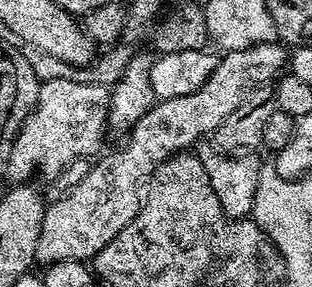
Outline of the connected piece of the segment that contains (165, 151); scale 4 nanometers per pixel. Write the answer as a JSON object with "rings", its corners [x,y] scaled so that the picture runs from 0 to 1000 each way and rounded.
{"rings":[[[897,146],[817,153],[788,174],[718,181],[696,206],[692,240],[673,272],[622,328],[583,341],[516,348],[394,477],[397,505],[375,530],[333,544],[298,568],[288,606],[199,690],[163,700],[144,721],[135,801],[115,847],[115,920],[151,927],[173,913],[228,906],[292,909],[327,857],[362,836],[442,746],[455,707],[449,638],[484,617],[500,589],[538,554],[612,519],[638,474],[676,477],[715,432],[740,387],[833,296],[881,282],[917,237],[913,157]]]}

